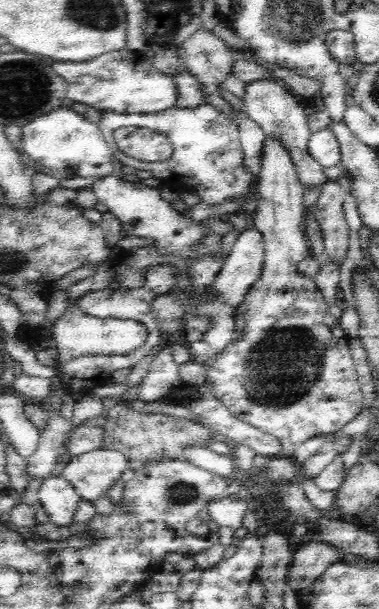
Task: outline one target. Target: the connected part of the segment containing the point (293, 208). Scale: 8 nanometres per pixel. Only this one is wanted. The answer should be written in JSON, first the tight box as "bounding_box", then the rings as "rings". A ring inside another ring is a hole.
{"bounding_box":[201,139,362,458],"rings":[[[266,139],[264,144],[263,156],[261,159],[261,168],[257,181],[257,208],[251,213],[251,226],[257,229],[263,237],[265,247],[265,263],[261,274],[261,279],[256,281],[256,284],[246,294],[242,304],[237,307],[235,312],[235,332],[232,342],[228,343],[226,347],[213,358],[201,361],[204,366],[204,373],[206,373],[206,382],[208,388],[214,399],[217,399],[230,413],[240,421],[259,429],[262,433],[272,436],[280,446],[280,458],[292,457],[295,449],[304,441],[316,437],[316,435],[324,435],[324,433],[336,433],[339,429],[346,427],[358,413],[362,407],[362,393],[356,380],[356,370],[352,362],[352,353],[348,346],[349,337],[342,331],[339,321],[326,308],[322,294],[316,288],[314,279],[302,276],[299,271],[300,263],[309,258],[309,246],[307,237],[304,235],[304,212],[307,211],[306,206],[302,203],[302,194],[305,187],[299,181],[295,165],[292,163],[291,157],[288,155],[287,149],[275,139]]]}

